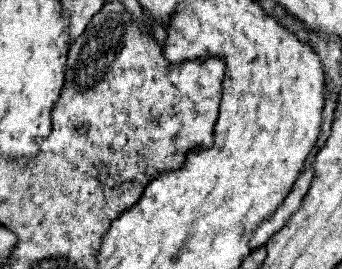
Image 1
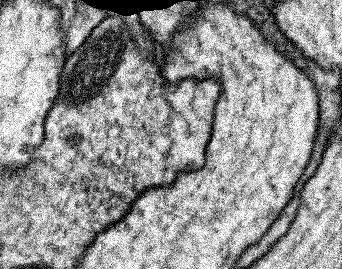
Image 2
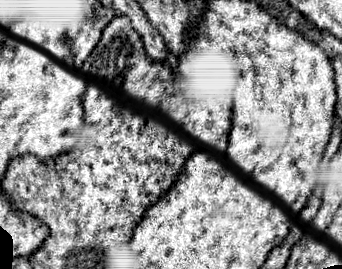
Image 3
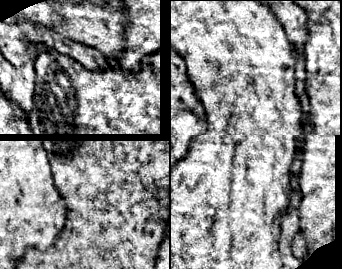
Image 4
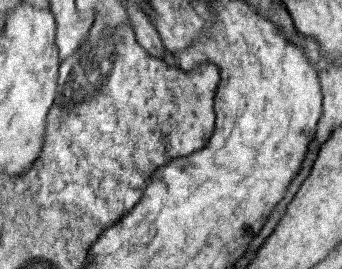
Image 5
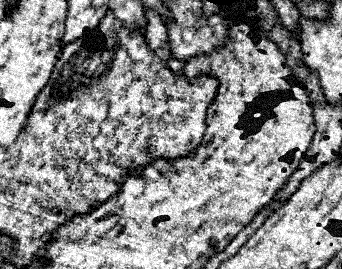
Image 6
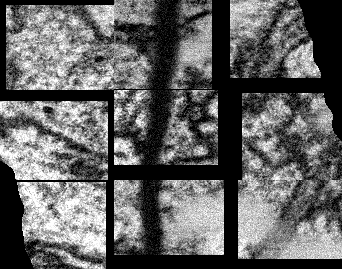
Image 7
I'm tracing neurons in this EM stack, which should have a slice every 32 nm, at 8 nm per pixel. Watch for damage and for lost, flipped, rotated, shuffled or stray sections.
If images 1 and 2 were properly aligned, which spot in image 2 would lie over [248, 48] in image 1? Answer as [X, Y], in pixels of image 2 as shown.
[245, 71]

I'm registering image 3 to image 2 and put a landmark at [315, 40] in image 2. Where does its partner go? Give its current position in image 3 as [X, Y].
[327, 9]

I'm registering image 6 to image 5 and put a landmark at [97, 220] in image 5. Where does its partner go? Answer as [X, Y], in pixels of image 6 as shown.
[68, 205]

